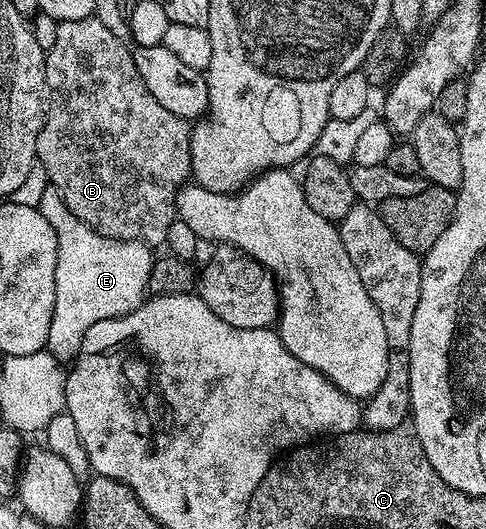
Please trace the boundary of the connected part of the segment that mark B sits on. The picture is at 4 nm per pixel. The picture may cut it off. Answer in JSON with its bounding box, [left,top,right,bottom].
[37,18,193,246]

